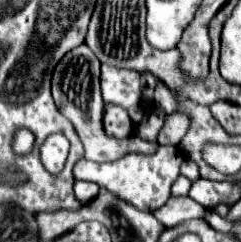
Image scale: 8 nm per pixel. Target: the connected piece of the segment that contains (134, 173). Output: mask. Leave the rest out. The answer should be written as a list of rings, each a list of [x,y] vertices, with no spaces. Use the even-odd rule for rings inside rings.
[[[161,145],[155,155],[127,155],[115,163],[93,163],[81,159],[73,167],[73,175],[85,181],[95,181],[101,187],[115,193],[117,197],[133,203],[137,209],[153,213],[171,197],[171,185],[179,177],[179,165],[183,159],[185,157],[183,153],[179,153],[177,147]]]

